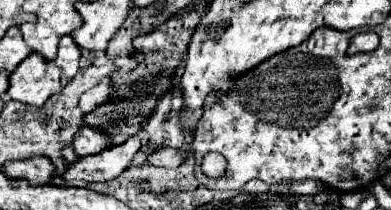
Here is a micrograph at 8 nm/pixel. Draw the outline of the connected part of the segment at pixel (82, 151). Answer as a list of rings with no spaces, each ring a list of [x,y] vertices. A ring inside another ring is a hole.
[[[82,127],[72,141],[72,149],[78,157],[86,157],[86,155],[94,155],[98,151],[104,151],[110,145],[110,137],[104,135],[102,131],[94,131],[92,127]]]

